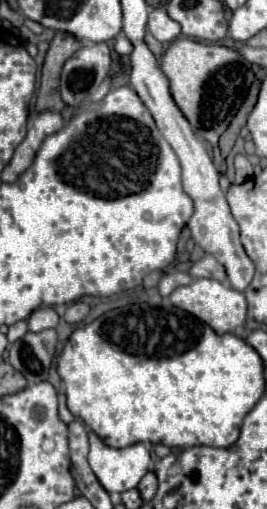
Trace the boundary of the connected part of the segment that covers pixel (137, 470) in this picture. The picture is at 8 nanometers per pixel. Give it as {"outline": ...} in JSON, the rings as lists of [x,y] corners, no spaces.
{"outline":[[[88,432],[88,442],[90,468],[108,492],[126,492],[130,488],[136,488],[142,476],[150,470],[152,460],[144,444],[110,448],[94,432]]]}

